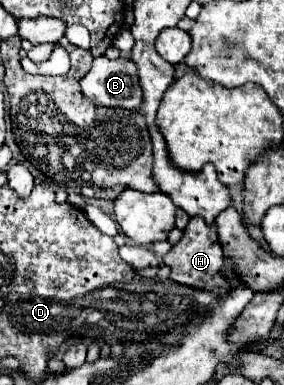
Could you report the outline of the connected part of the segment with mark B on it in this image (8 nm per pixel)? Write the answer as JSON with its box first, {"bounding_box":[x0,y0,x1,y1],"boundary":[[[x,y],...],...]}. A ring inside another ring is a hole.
{"bounding_box":[81,56,141,108],"boundary":[[[99,56],[81,78],[81,94],[99,106],[137,108],[141,104],[137,68],[129,58],[109,60]]]}

